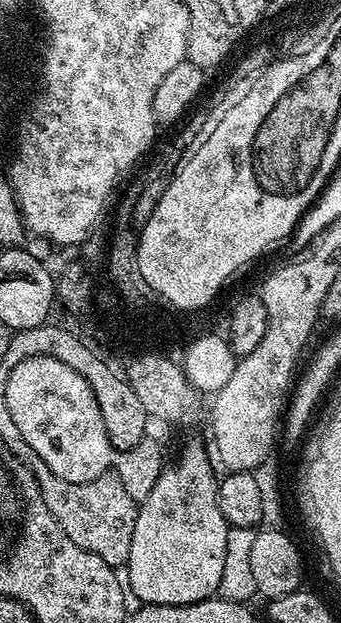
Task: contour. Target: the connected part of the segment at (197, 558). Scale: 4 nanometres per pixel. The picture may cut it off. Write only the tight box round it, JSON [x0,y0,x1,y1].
[127,445,230,605]

